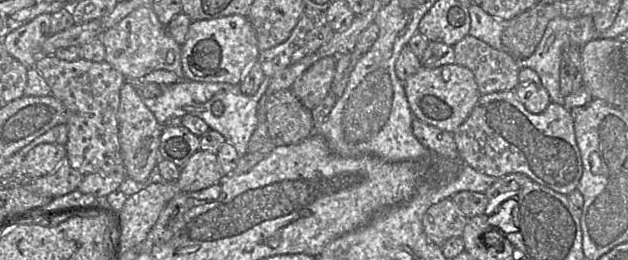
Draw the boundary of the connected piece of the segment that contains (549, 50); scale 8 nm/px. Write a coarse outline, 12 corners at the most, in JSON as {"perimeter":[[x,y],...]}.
{"perimeter":[[593,16],[555,18],[534,53],[531,68],[551,102],[564,105],[559,84],[566,49],[594,40]]}

